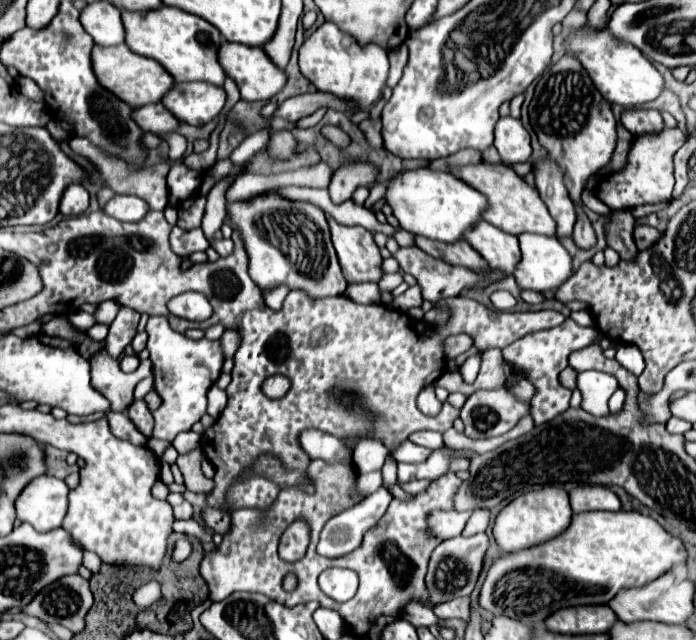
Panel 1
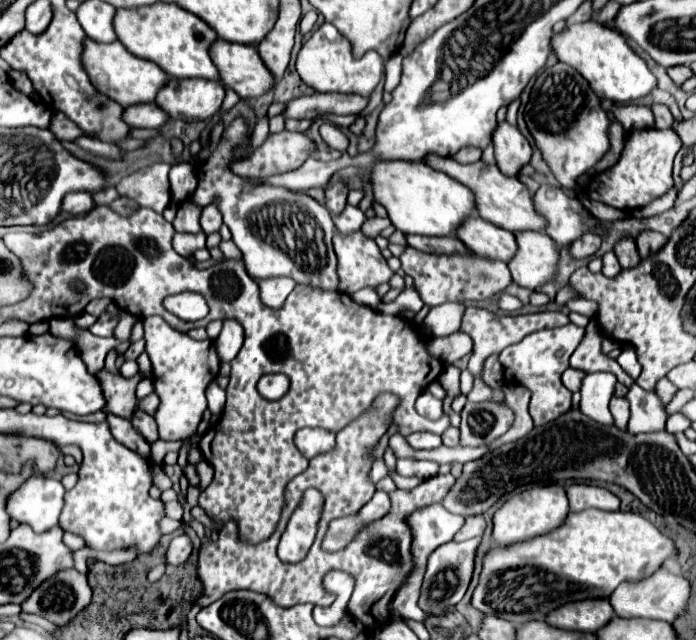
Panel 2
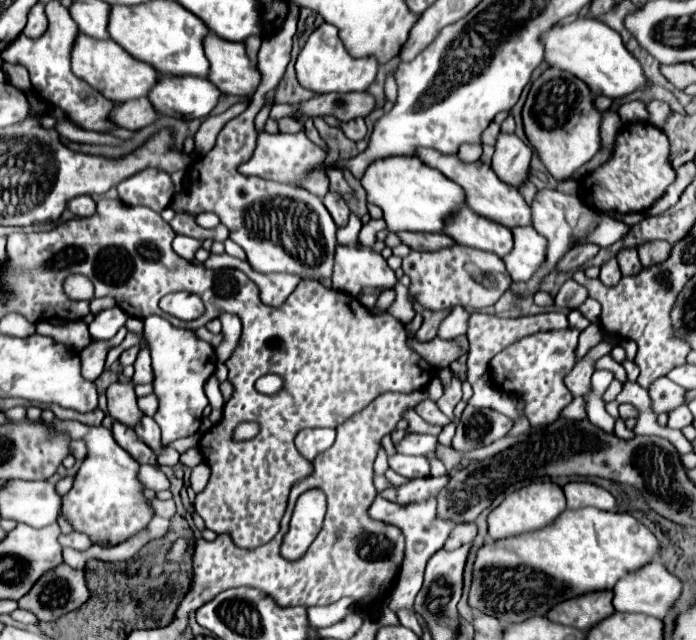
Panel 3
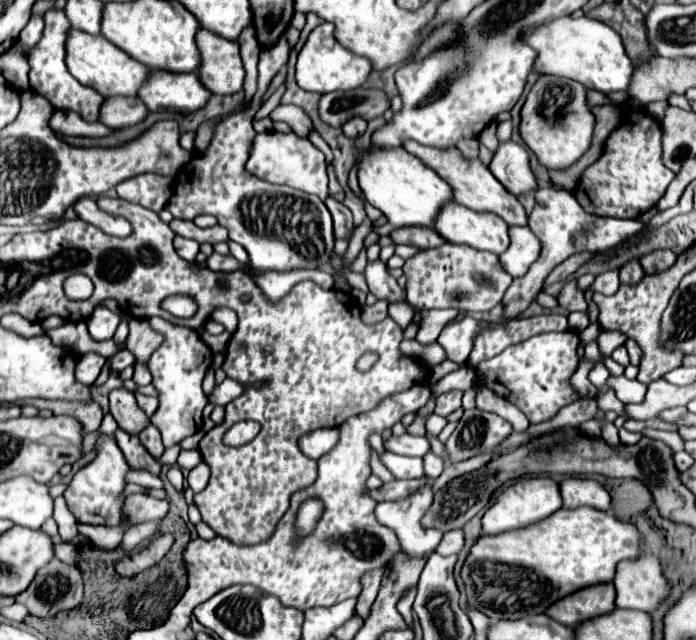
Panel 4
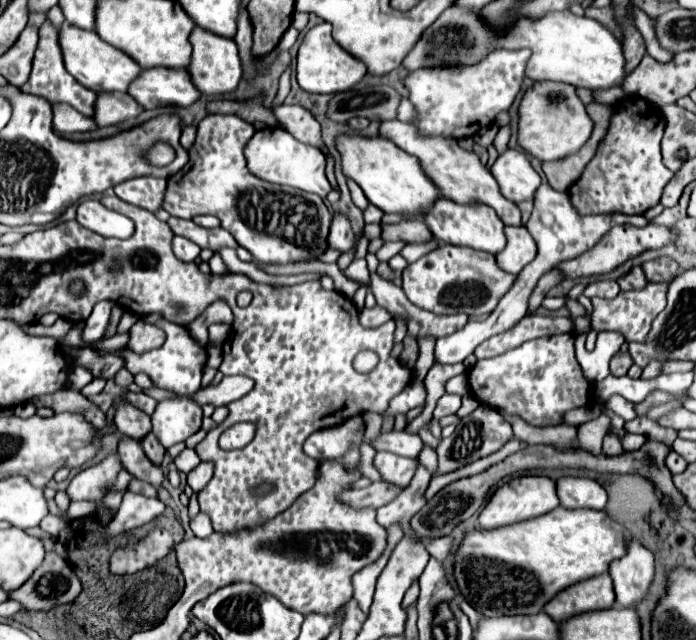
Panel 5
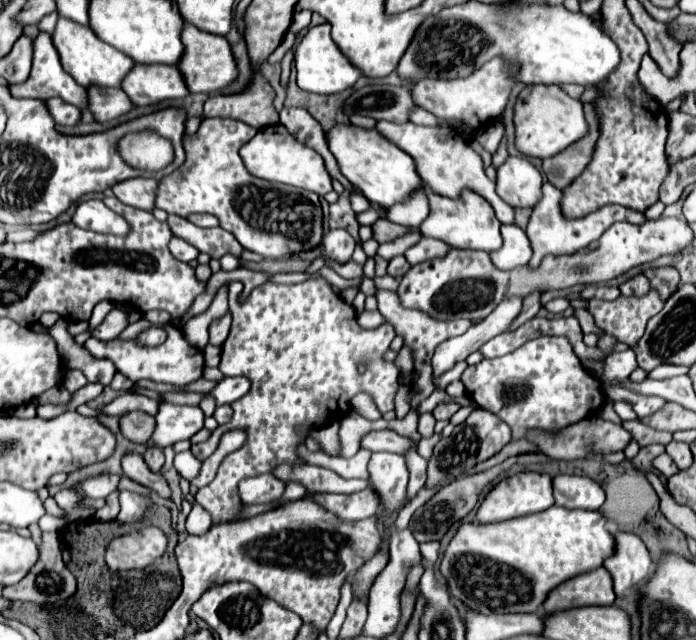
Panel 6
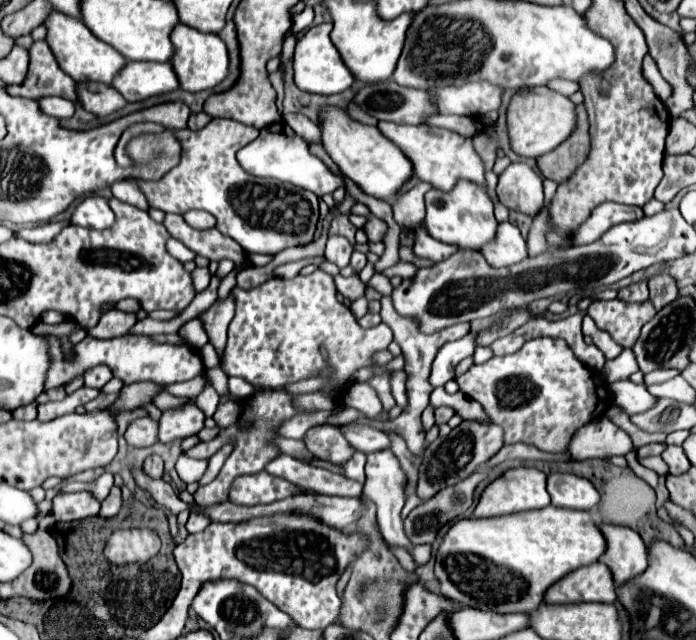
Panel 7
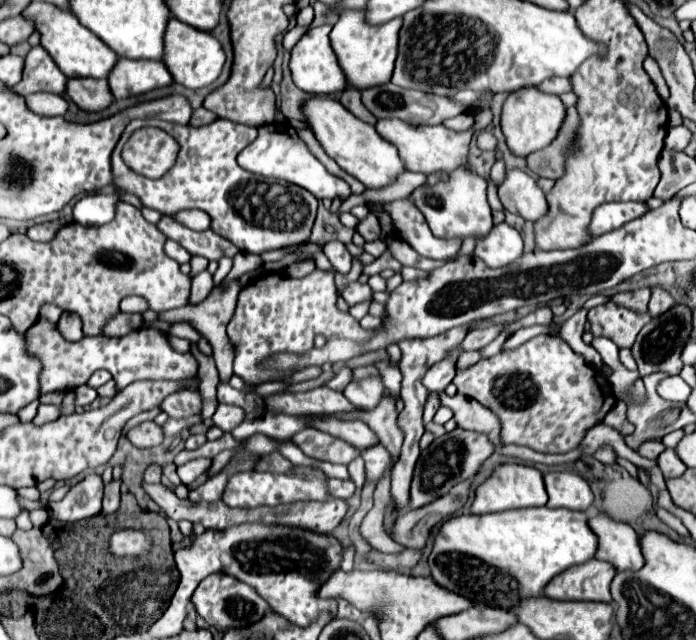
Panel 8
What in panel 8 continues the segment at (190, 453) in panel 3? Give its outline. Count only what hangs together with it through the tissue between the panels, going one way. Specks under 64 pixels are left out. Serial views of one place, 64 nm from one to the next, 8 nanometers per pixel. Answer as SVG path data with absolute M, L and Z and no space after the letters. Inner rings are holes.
M196 458L196 460L190 460L186 464L180 464L178 476L180 476L182 484L190 484L196 478L200 478L206 470L208 470L208 458Z

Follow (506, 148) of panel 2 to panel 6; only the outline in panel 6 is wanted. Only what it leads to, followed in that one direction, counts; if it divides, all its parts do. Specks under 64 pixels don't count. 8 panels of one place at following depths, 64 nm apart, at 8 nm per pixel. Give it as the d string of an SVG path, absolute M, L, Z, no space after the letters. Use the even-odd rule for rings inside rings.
M508 156L502 166L496 168L496 192L514 208L534 208L540 200L542 176L524 156Z

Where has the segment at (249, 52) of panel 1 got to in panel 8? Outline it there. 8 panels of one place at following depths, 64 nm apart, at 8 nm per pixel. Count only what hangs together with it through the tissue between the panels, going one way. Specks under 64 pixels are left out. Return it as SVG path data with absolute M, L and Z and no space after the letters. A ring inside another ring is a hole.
M172 18L168 22L168 30L164 36L164 50L166 50L164 64L168 64L168 68L172 68L174 82L178 82L186 88L192 88L192 90L210 86L220 76L224 62L226 62L226 54L222 50L222 44L210 32L202 32L198 28L182 24L176 18Z

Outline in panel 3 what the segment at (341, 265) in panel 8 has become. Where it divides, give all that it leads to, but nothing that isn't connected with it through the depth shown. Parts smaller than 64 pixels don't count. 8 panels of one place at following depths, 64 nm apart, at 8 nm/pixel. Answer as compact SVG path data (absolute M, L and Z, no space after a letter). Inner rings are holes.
M328 192L328 194L324 196L324 206L326 206L326 208L328 208L328 212L332 214L332 218L334 218L336 226L344 226L344 224L346 224L350 210L348 210L348 204L344 202L342 194Z

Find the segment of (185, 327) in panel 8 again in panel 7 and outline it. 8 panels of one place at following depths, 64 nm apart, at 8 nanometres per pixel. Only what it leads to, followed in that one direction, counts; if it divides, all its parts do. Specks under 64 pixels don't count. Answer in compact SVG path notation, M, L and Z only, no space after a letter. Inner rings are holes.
M194 318L194 320L186 322L186 324L180 328L178 334L180 334L192 348L196 348L196 350L200 350L200 348L208 342L208 336L206 336L206 332L204 332L204 322L200 322L200 318Z

